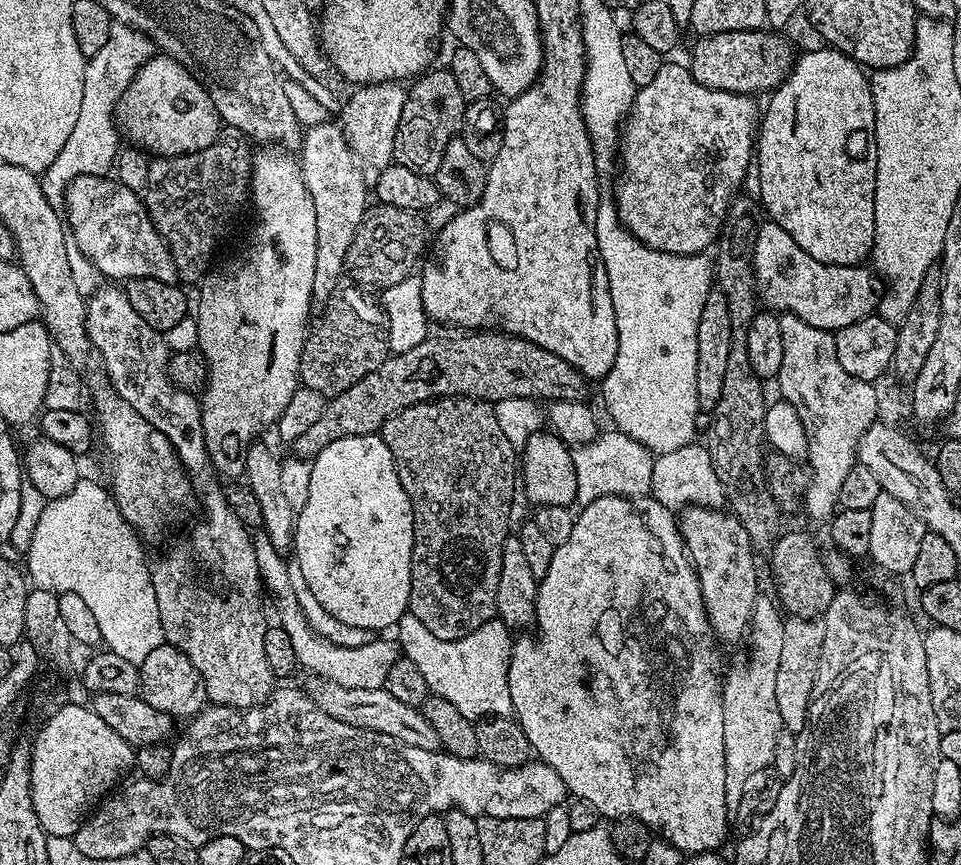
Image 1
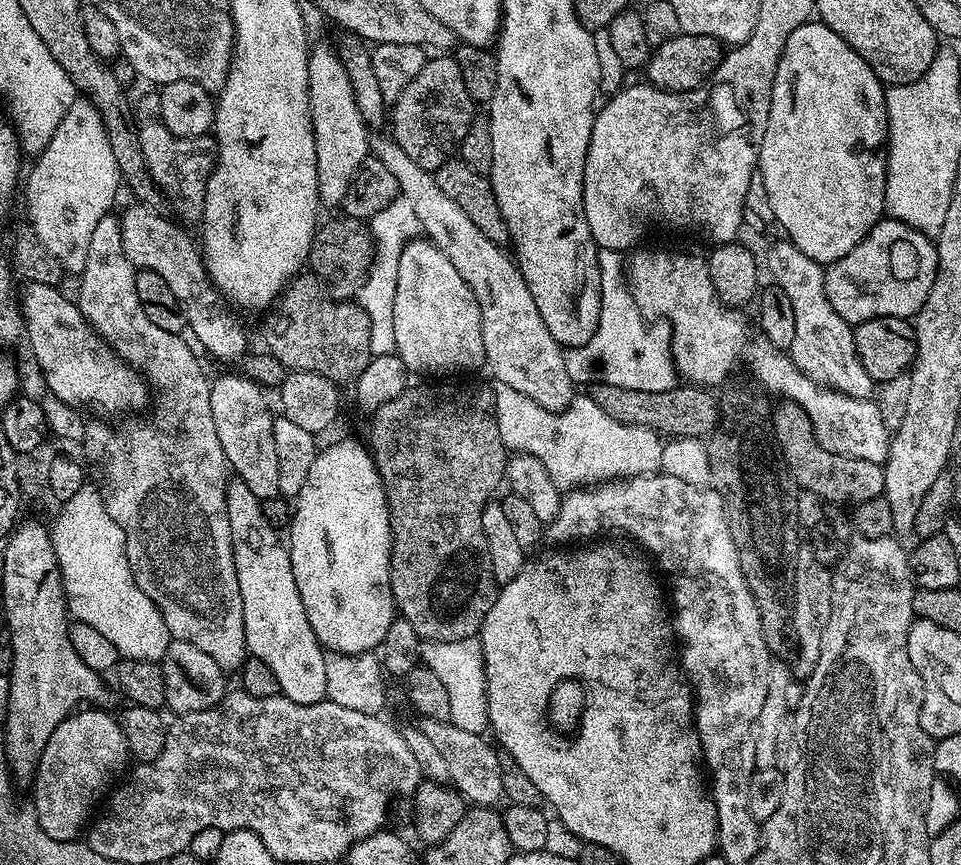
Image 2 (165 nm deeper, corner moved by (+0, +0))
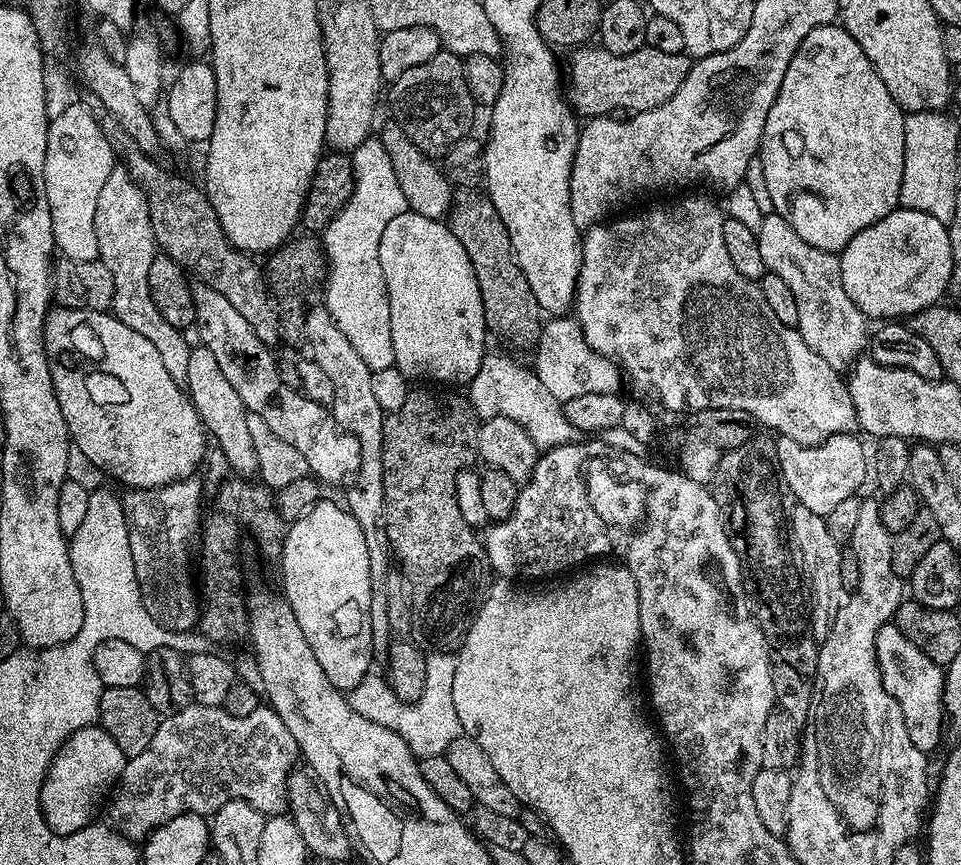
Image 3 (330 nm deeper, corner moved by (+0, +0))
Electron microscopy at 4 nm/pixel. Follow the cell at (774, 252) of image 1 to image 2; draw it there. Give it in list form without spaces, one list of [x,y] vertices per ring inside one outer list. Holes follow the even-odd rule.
[[[881,218],[872,227],[870,234],[846,258],[838,258],[827,265],[824,281],[826,282],[826,298],[830,298],[830,306],[842,314],[847,324],[853,326],[866,322],[870,318],[902,318],[908,320],[915,317],[920,307],[930,294],[930,286],[934,286],[934,278],[938,270],[938,254],[933,237],[922,234],[910,226],[891,218]]]

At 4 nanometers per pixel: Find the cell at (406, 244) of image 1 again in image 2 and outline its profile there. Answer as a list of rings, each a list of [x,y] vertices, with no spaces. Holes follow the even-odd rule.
[[[341,215],[340,220],[328,220],[319,225],[312,239],[307,267],[320,277],[333,300],[351,301],[364,285],[372,266],[374,241],[369,225],[362,220],[353,220]]]

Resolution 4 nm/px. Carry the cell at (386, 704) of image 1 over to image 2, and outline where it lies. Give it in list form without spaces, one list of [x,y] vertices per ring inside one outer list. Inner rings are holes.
[[[447,720],[419,721],[423,734],[434,742],[450,770],[450,781],[457,792],[472,806],[496,806],[504,796],[504,767],[500,765],[501,753],[484,741],[481,734],[470,734]]]

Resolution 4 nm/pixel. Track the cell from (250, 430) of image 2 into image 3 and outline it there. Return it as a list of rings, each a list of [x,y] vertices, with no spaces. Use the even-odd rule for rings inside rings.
[[[203,346],[193,347],[190,354],[190,367],[186,369],[186,391],[192,399],[192,405],[198,410],[200,421],[210,433],[214,444],[220,447],[224,460],[233,468],[240,478],[252,478],[258,472],[258,453],[254,450],[254,442],[250,438],[250,426],[246,426],[249,410],[238,398],[238,390],[230,386],[226,374],[222,374],[214,354]]]

